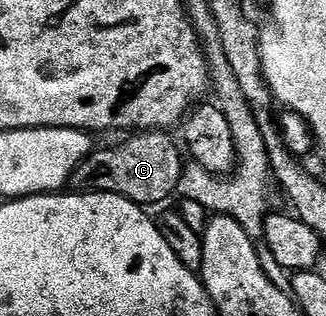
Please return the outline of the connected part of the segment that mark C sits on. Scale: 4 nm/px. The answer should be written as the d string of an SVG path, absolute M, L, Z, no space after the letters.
M141 131L118 149L94 152L92 188L99 193L114 193L131 199L139 206L161 205L169 196L173 197L179 181L186 171L187 162L181 154L182 142L173 138L169 131Z

